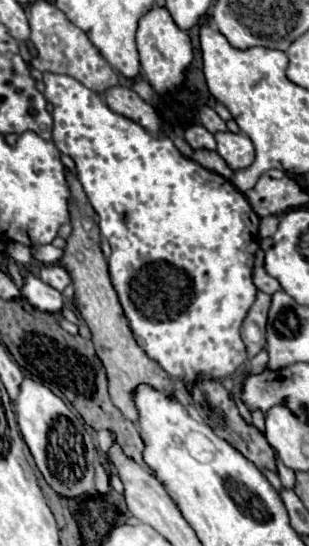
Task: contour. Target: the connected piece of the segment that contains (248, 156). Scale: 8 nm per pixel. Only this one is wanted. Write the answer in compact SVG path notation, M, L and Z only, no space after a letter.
M220 131L214 135L218 143L218 153L226 159L226 163L238 171L244 167L250 167L254 163L254 145L250 137L232 133L232 131Z

